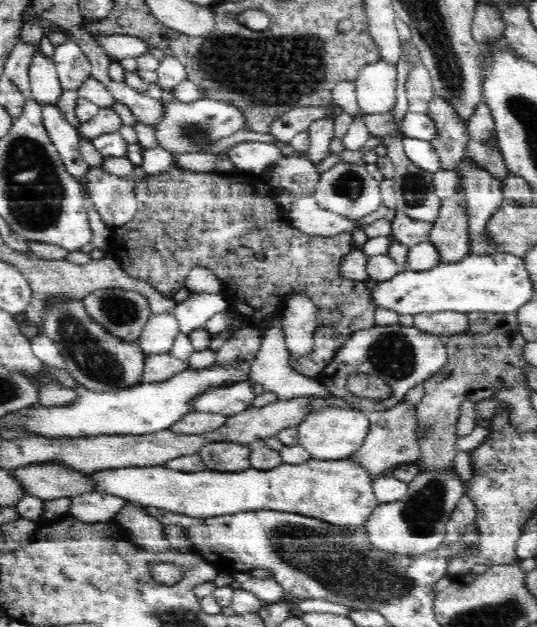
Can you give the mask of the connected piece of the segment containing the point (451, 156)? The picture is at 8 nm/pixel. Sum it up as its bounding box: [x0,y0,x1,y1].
[428,94,469,170]

